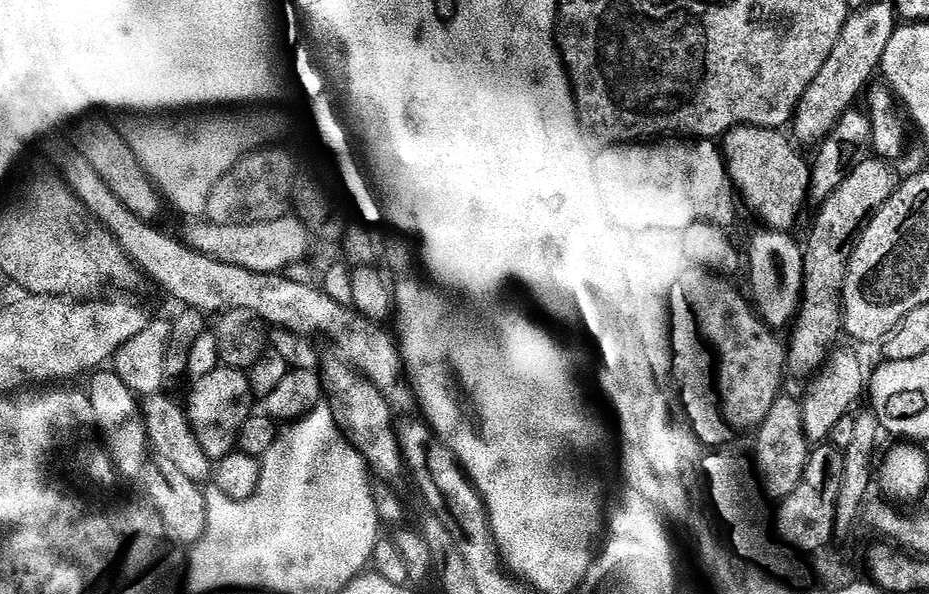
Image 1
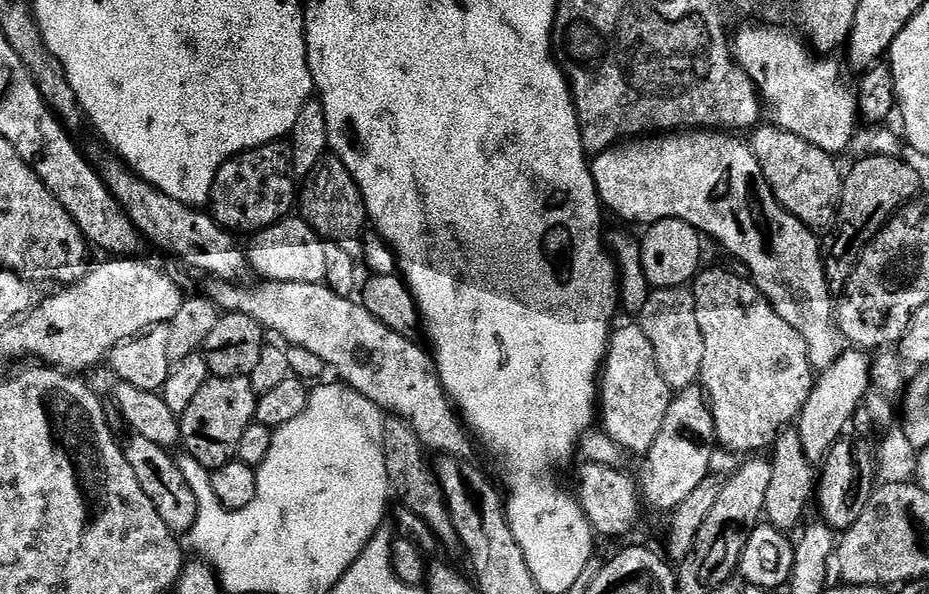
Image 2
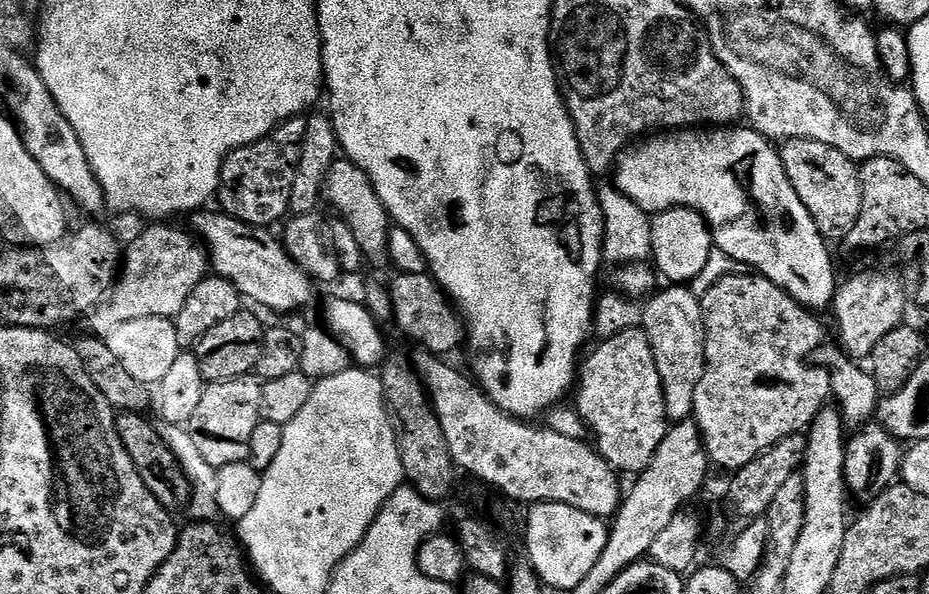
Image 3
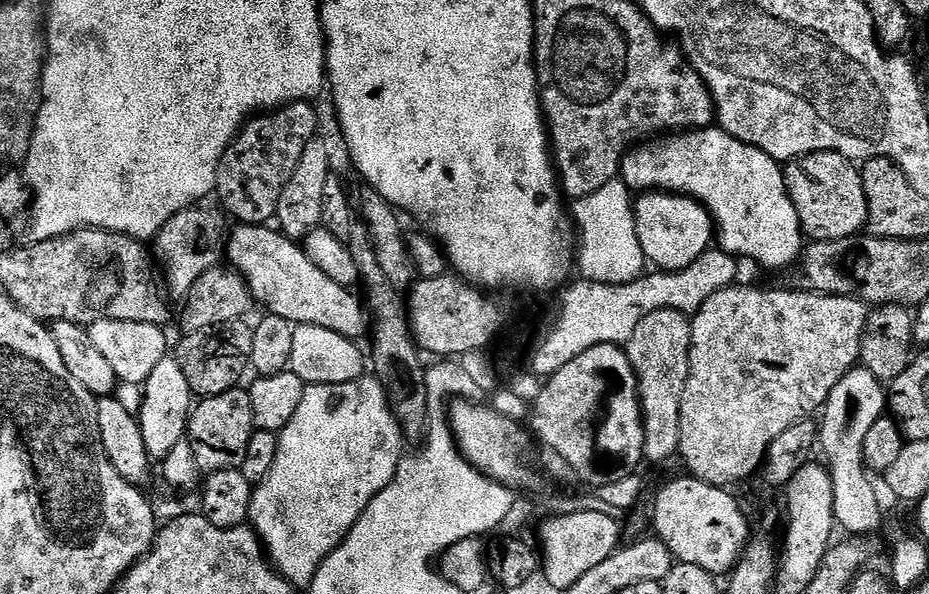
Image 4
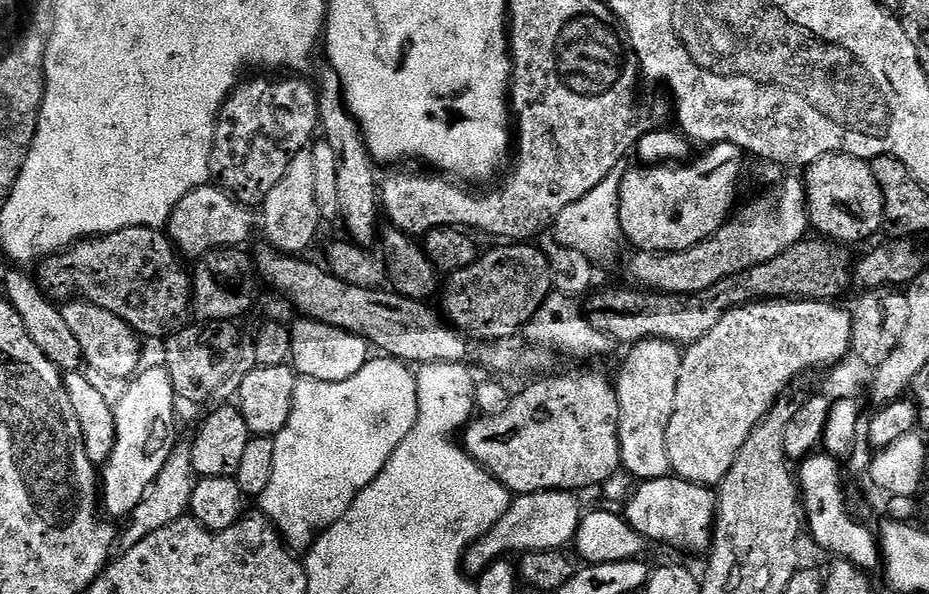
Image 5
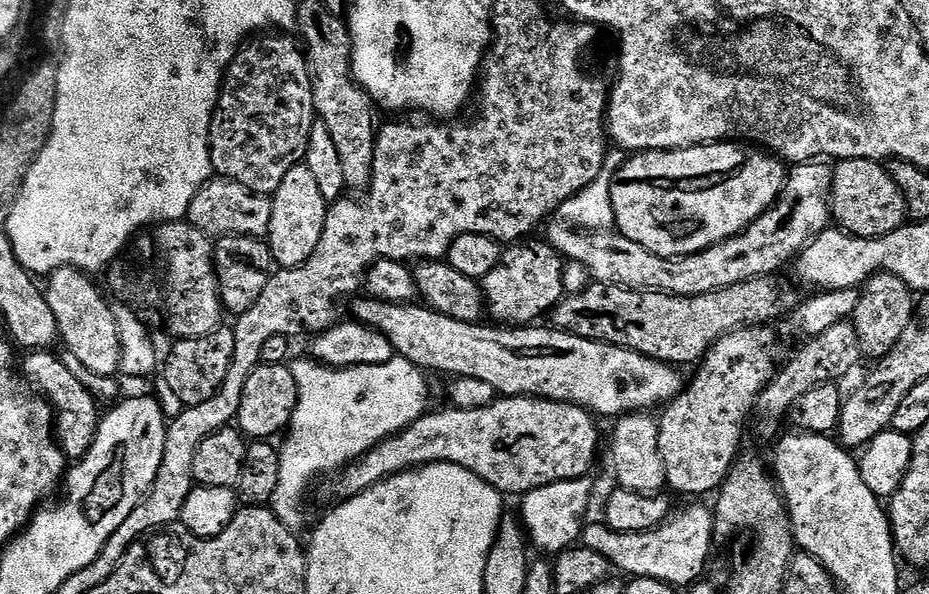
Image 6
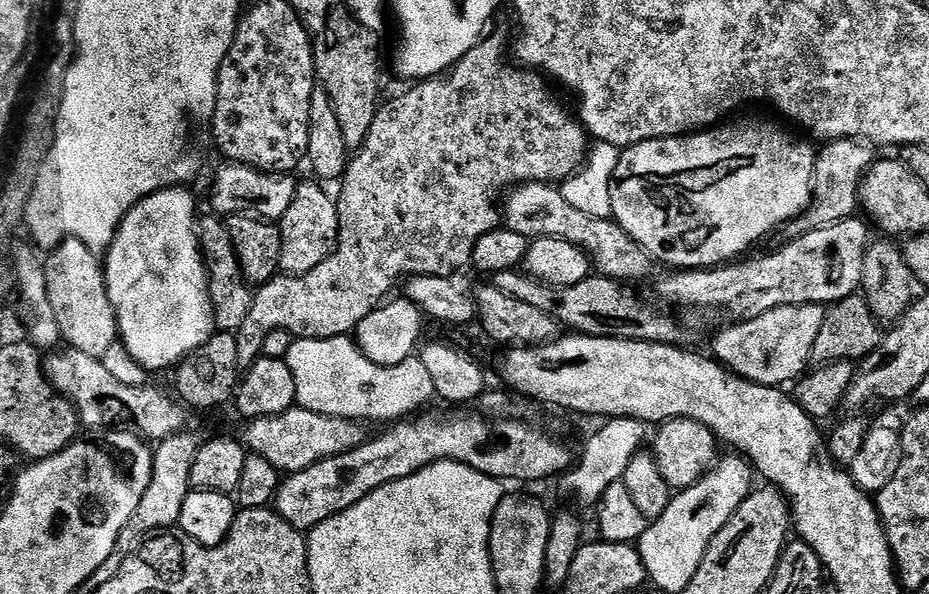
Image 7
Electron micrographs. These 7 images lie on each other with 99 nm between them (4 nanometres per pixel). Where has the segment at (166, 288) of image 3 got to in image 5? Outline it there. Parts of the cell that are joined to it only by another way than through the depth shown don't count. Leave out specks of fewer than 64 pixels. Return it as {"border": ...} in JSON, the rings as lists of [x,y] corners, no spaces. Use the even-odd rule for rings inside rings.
{"border":[[[219,186],[195,188],[172,212],[166,231],[173,244],[185,257],[199,258],[215,248],[234,248],[247,245],[252,236],[252,216],[245,205],[237,202]]]}

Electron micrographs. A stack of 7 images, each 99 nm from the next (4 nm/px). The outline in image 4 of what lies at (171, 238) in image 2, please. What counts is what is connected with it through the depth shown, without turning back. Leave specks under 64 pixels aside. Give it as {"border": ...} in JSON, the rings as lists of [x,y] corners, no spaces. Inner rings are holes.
{"border":[[[237,223],[235,227],[226,236],[227,263],[243,276],[253,301],[259,307],[261,304],[265,313],[286,318],[291,324],[313,324],[336,331],[355,342],[360,340],[359,336],[369,335],[370,313],[363,299],[352,288],[343,288],[326,278],[326,274],[306,258],[297,241],[272,226]]]}

